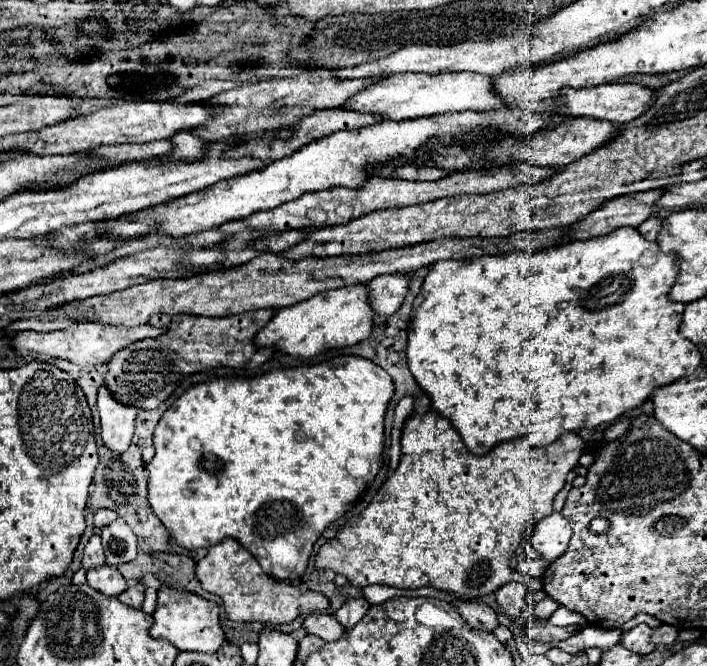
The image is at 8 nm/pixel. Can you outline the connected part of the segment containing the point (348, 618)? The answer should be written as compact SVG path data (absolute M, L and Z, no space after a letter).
M356 597L356 599L350 599L346 601L336 613L334 617L346 627L346 629L352 629L370 609L370 603L364 599L364 597Z

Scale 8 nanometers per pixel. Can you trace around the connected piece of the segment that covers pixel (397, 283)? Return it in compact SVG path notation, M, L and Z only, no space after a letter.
M390 273L374 277L370 287L370 305L374 307L376 315L392 315L404 301L408 289L410 289L408 273Z

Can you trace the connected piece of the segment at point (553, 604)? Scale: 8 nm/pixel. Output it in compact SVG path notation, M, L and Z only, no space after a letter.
M546 595L542 601L534 603L534 615L536 615L538 619L542 619L542 613L554 613L558 607L560 607L558 601L554 601L552 597Z

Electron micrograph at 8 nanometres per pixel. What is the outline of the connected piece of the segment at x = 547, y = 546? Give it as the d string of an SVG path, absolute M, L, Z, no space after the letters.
M552 513L532 525L532 547L552 563L566 551L570 535L572 529L568 519L560 513Z

